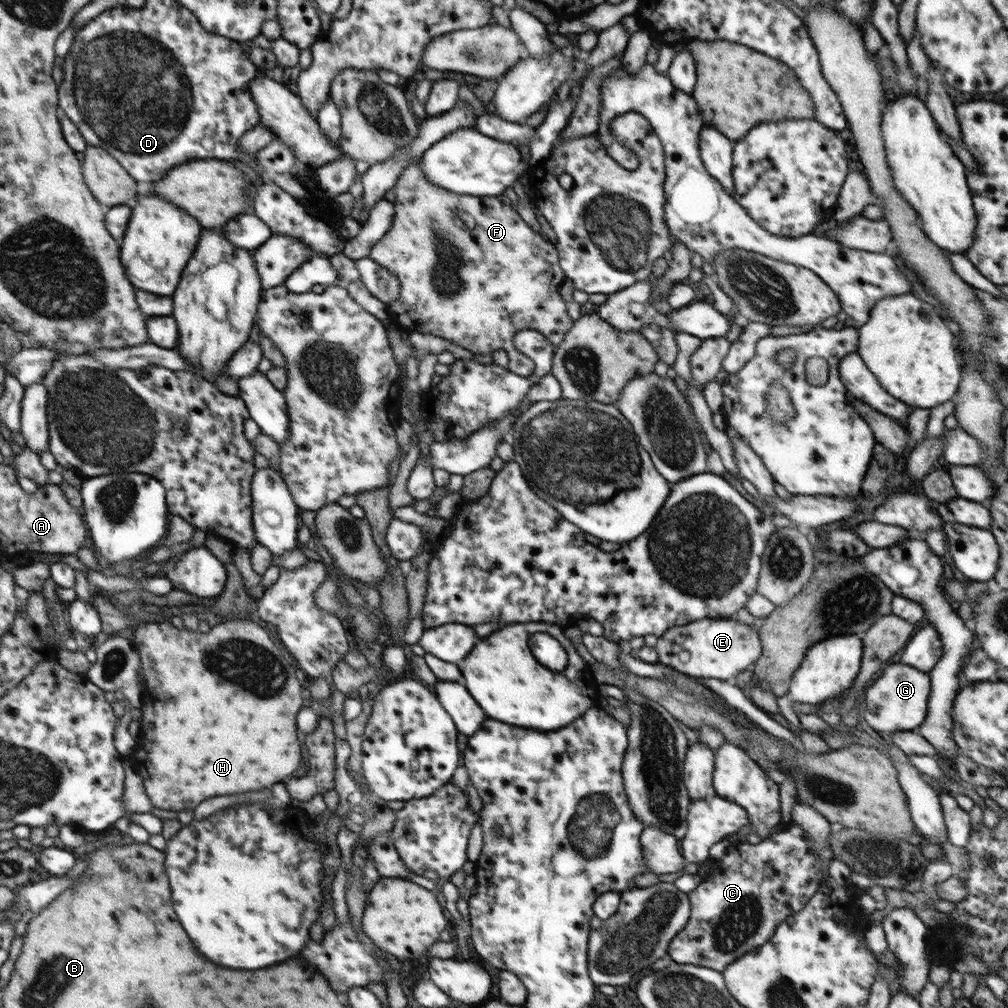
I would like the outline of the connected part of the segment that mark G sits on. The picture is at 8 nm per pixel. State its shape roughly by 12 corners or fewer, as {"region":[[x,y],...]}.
{"region":[[886,665],[865,689],[864,718],[879,734],[926,720],[929,673]]}

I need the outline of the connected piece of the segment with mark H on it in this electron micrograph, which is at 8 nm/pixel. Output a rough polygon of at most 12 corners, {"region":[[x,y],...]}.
{"region":[[171,621],[140,653],[150,803],[260,792],[302,758],[299,664]]}

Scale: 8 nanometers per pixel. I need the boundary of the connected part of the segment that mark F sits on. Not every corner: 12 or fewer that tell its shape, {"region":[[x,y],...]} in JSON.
{"region":[[402,169],[369,257],[406,333],[535,362],[573,320],[557,248],[509,203]]}

